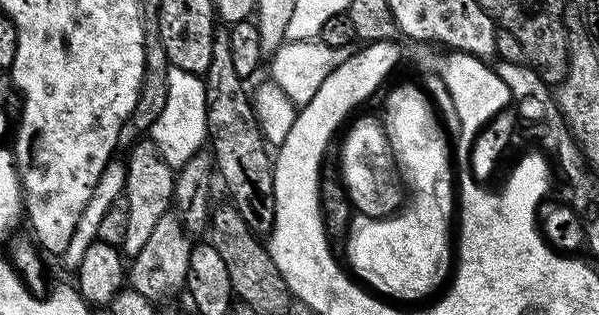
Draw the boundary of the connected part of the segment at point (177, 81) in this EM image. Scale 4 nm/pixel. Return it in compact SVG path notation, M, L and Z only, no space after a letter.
M178 67L168 71L167 102L149 130L150 138L157 144L162 157L175 171L185 167L191 157L204 148L208 140L206 129L206 91L204 80Z

